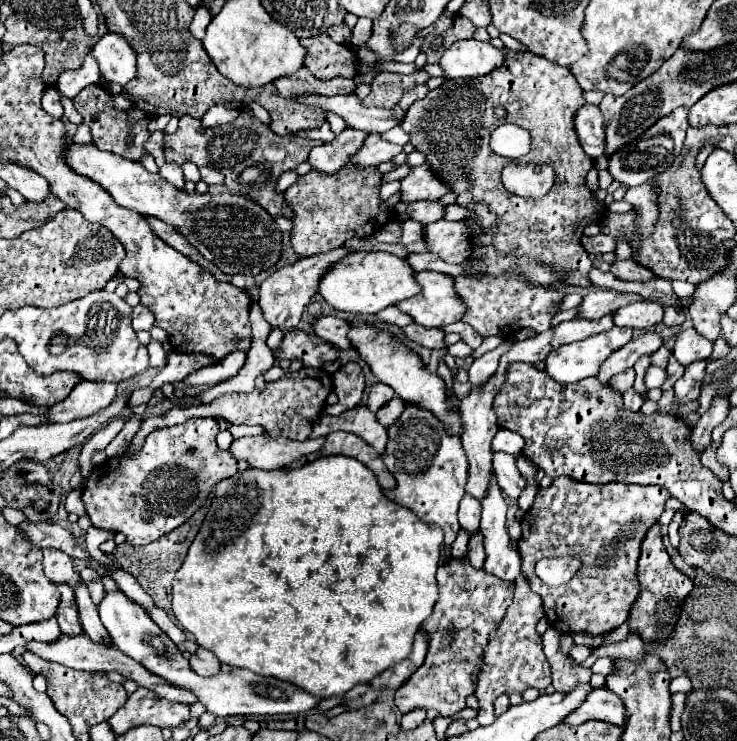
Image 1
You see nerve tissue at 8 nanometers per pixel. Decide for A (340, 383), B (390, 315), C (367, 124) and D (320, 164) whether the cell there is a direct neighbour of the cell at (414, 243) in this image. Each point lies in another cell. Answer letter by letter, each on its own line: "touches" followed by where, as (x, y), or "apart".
A: apart
B: apart
C: apart
D: apart

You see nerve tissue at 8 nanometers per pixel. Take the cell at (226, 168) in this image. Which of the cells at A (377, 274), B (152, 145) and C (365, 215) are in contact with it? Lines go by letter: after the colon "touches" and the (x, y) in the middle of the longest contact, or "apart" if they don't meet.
A: apart
B: touches (163, 148)
C: touches (288, 205)

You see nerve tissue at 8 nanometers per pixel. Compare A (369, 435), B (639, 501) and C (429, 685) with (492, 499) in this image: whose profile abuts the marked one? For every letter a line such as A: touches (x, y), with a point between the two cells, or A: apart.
A: apart
B: touches (520, 559)
C: touches (497, 577)

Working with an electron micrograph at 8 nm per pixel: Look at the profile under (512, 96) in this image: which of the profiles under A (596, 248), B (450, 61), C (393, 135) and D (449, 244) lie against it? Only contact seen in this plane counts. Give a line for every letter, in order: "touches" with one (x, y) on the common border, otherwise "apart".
A: touches (584, 249)
B: touches (482, 75)
C: touches (406, 132)
D: touches (472, 241)

